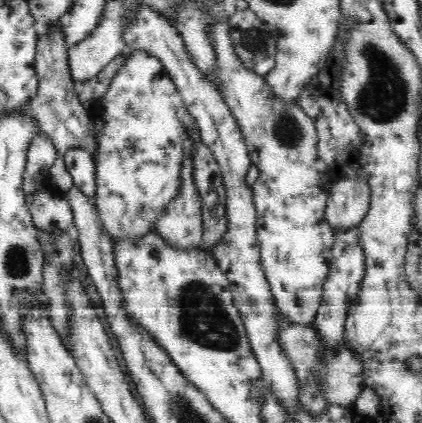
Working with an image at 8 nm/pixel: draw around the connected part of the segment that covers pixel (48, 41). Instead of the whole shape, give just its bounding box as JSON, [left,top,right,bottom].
[21,24,99,192]

